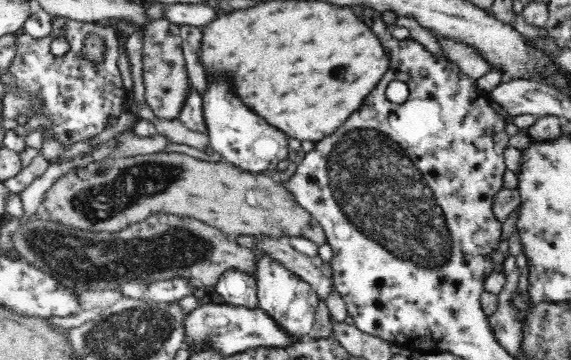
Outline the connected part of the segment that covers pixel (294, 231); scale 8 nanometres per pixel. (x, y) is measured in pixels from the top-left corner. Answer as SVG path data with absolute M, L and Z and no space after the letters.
M162 152L162 153L153 153L148 155L139 155L131 158L123 157L113 157L109 156L99 162L91 162L87 166L81 166L73 168L68 172L65 172L63 176L59 176L53 185L45 192L42 198L42 204L48 211L48 214L55 221L59 221L63 224L73 226L74 228L87 231L109 231L109 232L118 232L119 230L124 230L128 228L129 225L135 223L141 223L147 217L153 215L171 215L172 217L190 218L197 219L216 230L219 230L221 233L226 233L228 236L239 236L239 235L266 235L271 238L281 238L281 237L304 237L306 239L312 240L315 244L324 245L328 242L327 236L323 231L322 226L305 210L301 205L297 204L293 200L293 197L289 195L287 189L283 188L283 185L277 184L277 179L274 179L273 176L269 174L262 173L253 173L249 171L244 171L237 166L234 166L231 162L227 161L218 161L210 162L205 160L199 160L190 156L189 154L184 154L181 152Z

